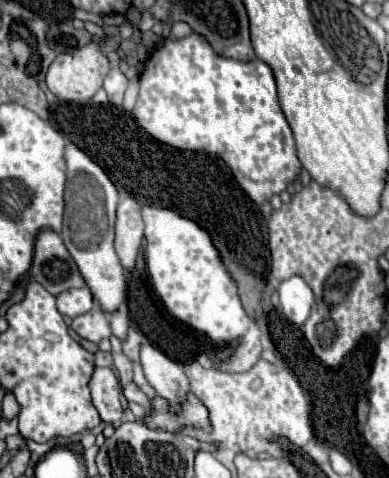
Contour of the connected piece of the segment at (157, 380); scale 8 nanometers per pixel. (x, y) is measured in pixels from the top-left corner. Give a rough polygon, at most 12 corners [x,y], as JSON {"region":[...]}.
{"region":[[141,344],[141,366],[171,408],[189,392],[177,362],[157,346]]}

